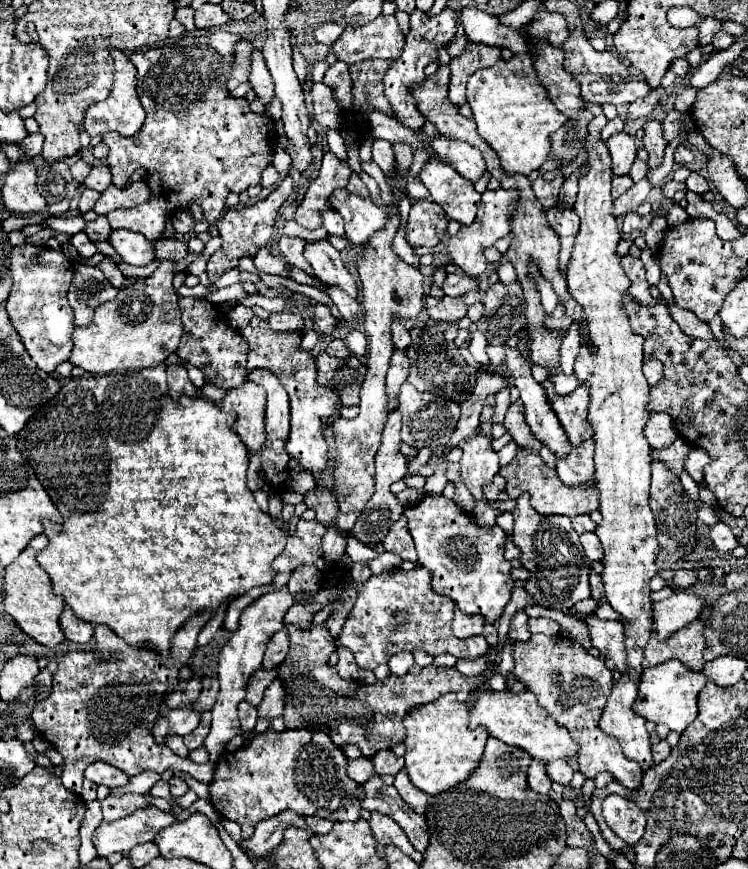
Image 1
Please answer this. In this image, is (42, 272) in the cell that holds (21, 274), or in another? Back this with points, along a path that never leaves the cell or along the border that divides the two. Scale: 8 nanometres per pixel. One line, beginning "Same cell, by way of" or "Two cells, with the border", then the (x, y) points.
Same cell, by way of (32, 277)

